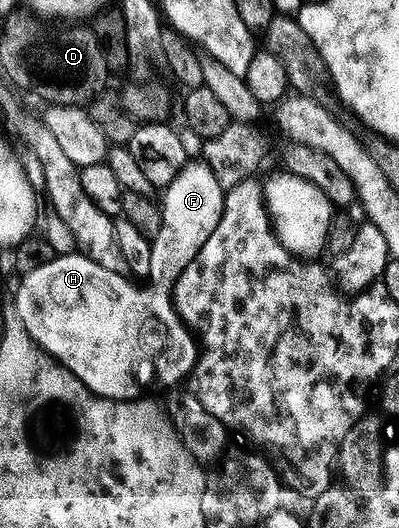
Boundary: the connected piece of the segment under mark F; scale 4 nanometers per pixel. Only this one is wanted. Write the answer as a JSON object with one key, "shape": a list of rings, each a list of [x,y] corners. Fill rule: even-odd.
{"shape":[[[188,163],[177,179],[161,193],[162,227],[151,239],[150,275],[163,277],[163,281],[176,281],[193,263],[195,256],[205,247],[205,239],[213,235],[213,227],[223,214],[225,191],[219,186],[206,163]]]}

